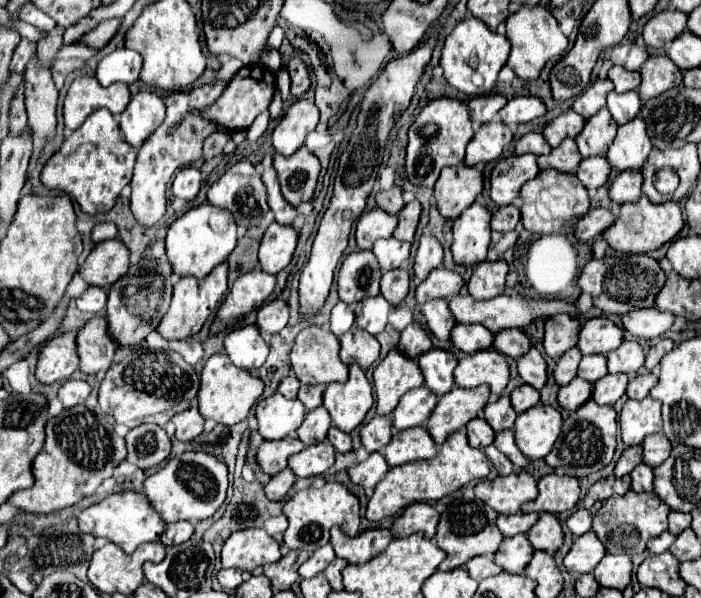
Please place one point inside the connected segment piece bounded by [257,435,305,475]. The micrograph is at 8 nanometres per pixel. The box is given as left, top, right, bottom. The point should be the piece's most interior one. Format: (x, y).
(273, 455)

